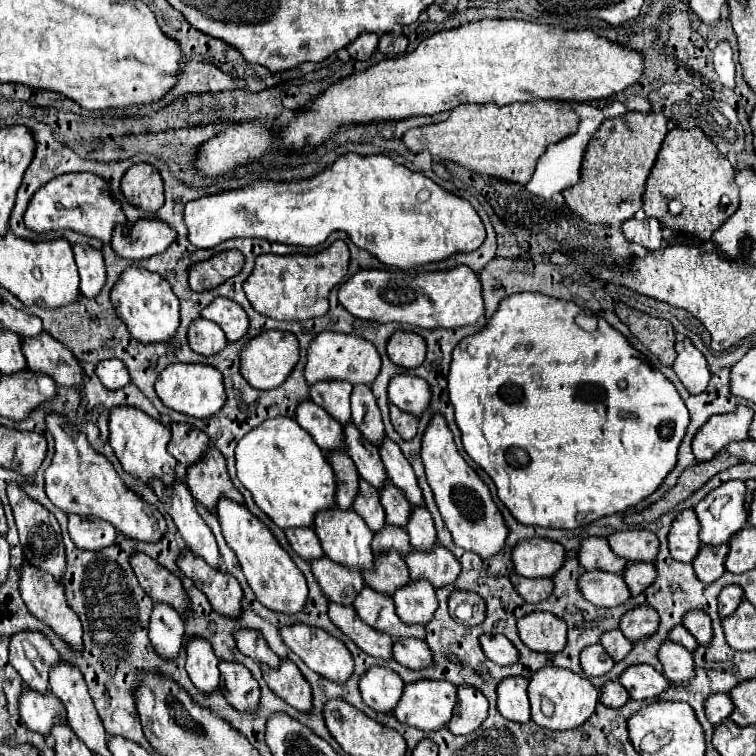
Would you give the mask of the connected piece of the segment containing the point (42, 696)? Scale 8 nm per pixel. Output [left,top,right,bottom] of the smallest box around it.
[20,687,66,735]

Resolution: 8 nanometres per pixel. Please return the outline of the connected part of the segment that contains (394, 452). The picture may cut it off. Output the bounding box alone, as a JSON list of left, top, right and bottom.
[378,437,424,507]

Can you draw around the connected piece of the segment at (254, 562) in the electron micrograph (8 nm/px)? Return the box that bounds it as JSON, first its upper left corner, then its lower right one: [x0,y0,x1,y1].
[216,497,308,613]

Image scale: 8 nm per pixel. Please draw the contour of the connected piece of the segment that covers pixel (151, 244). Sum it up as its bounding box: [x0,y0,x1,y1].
[112,219,174,259]

